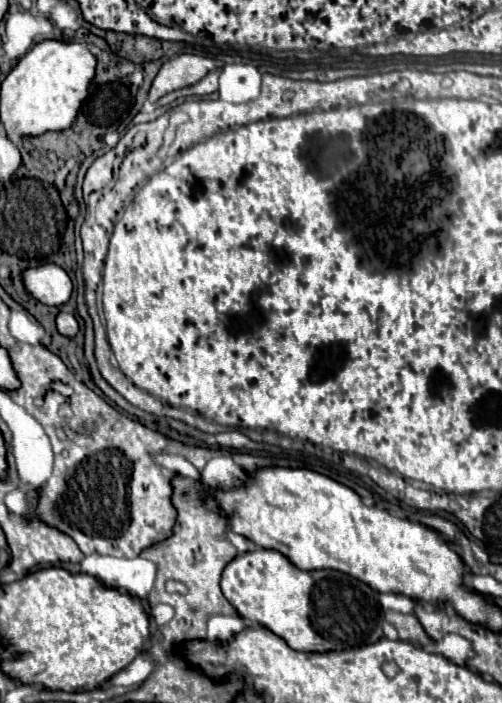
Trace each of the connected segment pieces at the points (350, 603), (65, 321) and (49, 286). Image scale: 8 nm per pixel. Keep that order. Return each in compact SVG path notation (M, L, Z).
M256 550L238 554L222 574L222 592L226 600L238 610L244 620L268 628L272 634L286 640L294 650L300 652L334 652L348 650L366 644L374 644L382 638L384 614L378 604L378 592L364 582L336 570L298 570L284 554L276 550Z
M60 312L56 316L56 326L58 326L58 332L68 336L68 338L74 338L78 334L78 322L76 322L76 318L72 314Z
M42 264L24 272L28 292L46 306L62 306L72 294L70 276L56 264Z

